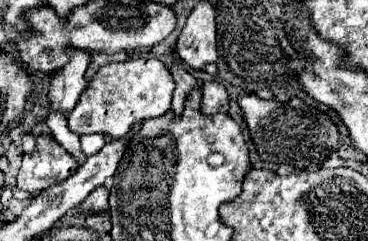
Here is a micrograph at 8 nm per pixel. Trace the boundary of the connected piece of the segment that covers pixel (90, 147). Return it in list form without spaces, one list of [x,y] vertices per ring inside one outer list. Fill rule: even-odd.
[[[94,133],[94,135],[84,135],[84,137],[80,139],[80,143],[82,143],[82,151],[84,151],[84,155],[90,157],[90,155],[98,153],[98,151],[104,147],[106,141],[104,141],[104,135]]]

